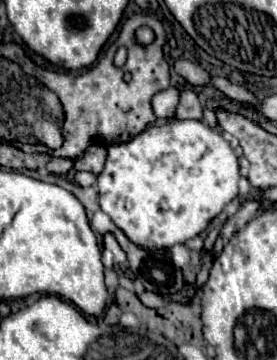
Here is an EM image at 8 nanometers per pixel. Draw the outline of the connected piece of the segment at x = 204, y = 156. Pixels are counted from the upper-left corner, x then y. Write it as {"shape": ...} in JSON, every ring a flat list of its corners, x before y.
{"shape":[[170,119,164,125,152,125,128,143,110,145,104,171,98,175,98,197,102,211,144,249,166,249,202,233,208,223,238,197,240,165,230,143,206,123,196,119]]}

